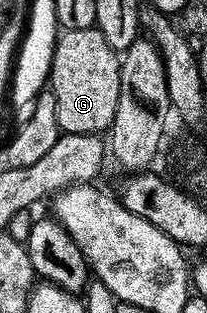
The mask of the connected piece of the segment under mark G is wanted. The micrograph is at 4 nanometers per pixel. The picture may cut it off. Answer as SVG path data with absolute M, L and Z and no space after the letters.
M96 26L74 31L62 30L54 45L53 60L50 65L47 87L55 93L56 113L59 125L66 135L96 135L105 133L113 126L115 105L119 105L119 85L121 84L121 60L118 52L107 45L107 37L97 31Z

